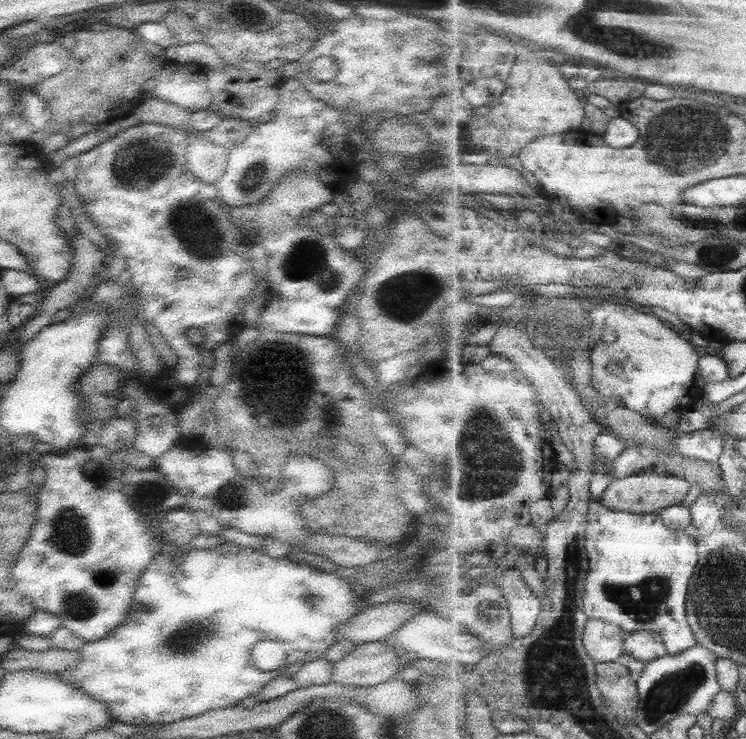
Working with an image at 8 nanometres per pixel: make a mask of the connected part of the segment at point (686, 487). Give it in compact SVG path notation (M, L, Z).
M652 468L628 478L614 478L601 502L604 505L608 505L608 508L616 509L620 512L661 514L662 510L668 508L668 506L682 505L682 502L690 494L692 486L692 481L688 481L686 477L663 473Z

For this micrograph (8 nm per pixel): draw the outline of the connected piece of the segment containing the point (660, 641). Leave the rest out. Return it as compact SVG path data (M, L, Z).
M638 631L627 635L626 654L634 656L645 665L669 654L662 635L652 631Z

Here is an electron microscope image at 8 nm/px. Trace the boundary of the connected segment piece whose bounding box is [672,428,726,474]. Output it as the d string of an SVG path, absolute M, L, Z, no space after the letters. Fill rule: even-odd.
M706 428L695 433L680 434L672 441L674 450L692 460L704 460L714 466L718 474L722 474L720 458L726 452L725 439L718 430Z

